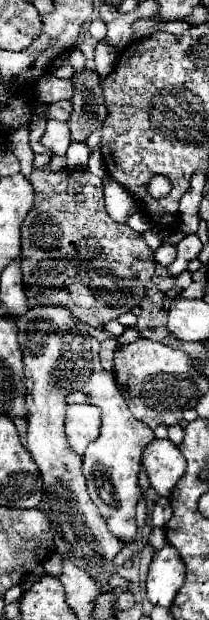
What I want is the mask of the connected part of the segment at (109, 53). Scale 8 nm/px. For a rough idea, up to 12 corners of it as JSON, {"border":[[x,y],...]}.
{"border":[[105,40],[95,50],[97,74],[107,76],[117,60],[117,50]]}

